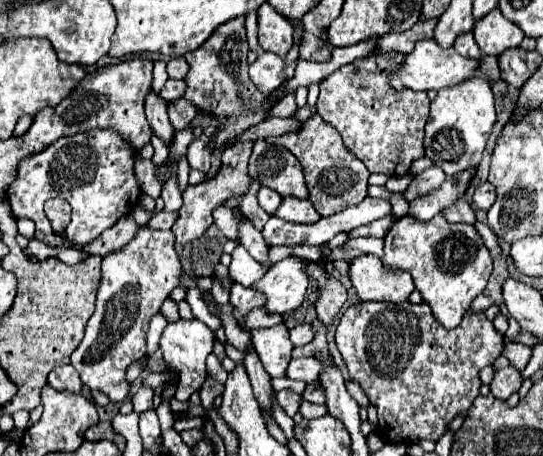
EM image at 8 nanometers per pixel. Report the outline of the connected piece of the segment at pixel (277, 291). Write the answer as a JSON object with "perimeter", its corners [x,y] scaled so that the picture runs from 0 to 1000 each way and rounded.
{"perimeter":[[[529,561],[517,575],[503,579],[503,588],[466,627],[470,636],[488,640],[495,684],[529,689],[540,684],[565,640],[569,605],[565,605],[565,566]]]}

